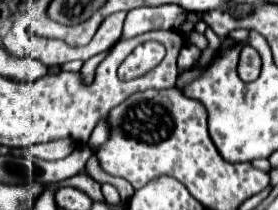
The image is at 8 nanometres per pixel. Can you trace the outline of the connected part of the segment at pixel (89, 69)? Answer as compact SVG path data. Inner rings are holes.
M105 50L105 52L101 52L101 54L97 54L97 56L93 56L93 58L89 58L85 64L83 64L83 68L81 68L81 74L83 74L83 82L85 84L91 84L91 76L95 74L95 68L97 68L97 64L105 58L109 54L109 50Z

